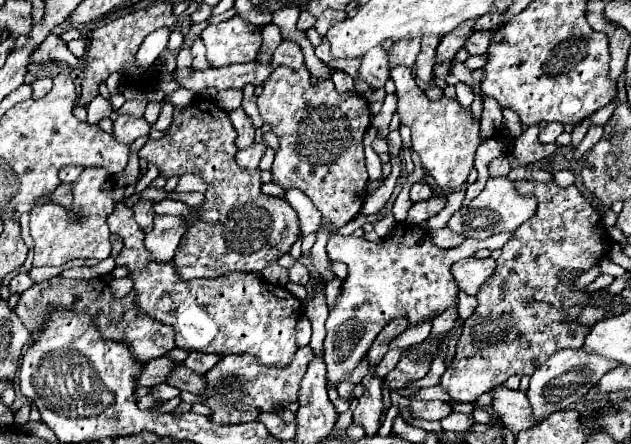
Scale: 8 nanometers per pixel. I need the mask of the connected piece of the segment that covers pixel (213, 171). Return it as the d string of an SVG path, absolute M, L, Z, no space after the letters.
M196 99L186 111L174 111L174 121L168 127L168 135L148 143L138 151L142 159L148 159L160 169L162 177L182 177L184 173L196 173L208 183L206 201L200 207L202 215L200 219L188 219L190 227L188 233L182 237L180 247L176 249L174 263L180 279L214 279L220 275L228 275L232 271L244 271L244 273L260 273L270 263L276 263L282 255L290 253L292 245L300 237L300 221L292 205L278 197L268 197L262 193L262 179L260 169L256 171L244 171L242 167L236 167L236 151L234 145L236 129L232 127L232 121L226 111L218 109L218 105L212 99Z

